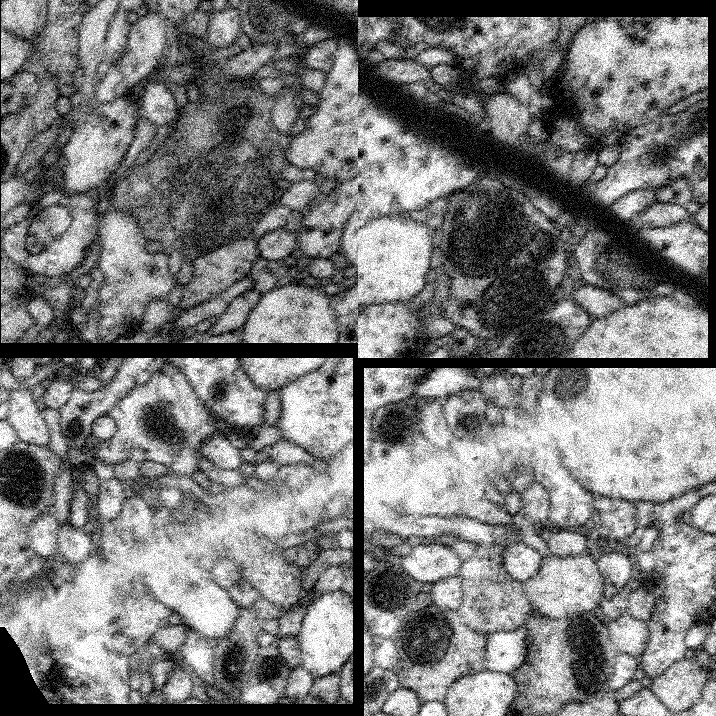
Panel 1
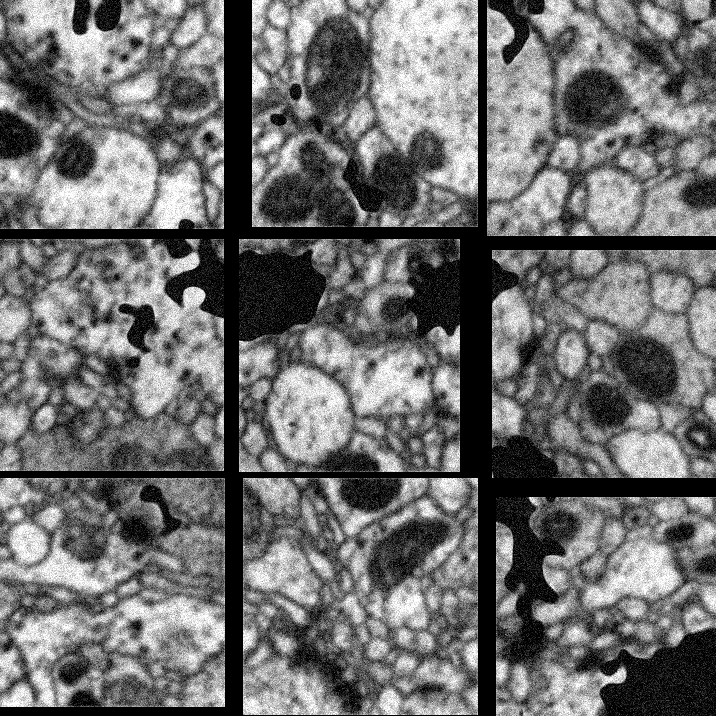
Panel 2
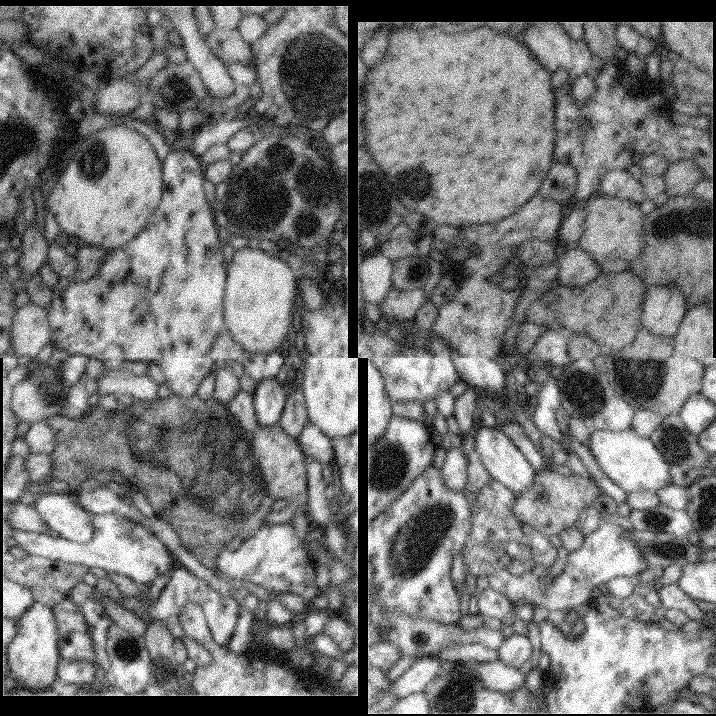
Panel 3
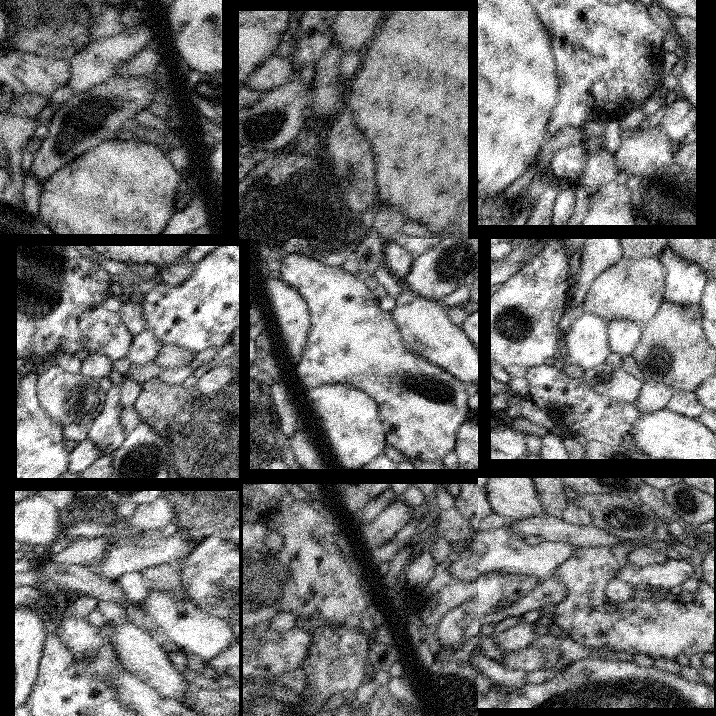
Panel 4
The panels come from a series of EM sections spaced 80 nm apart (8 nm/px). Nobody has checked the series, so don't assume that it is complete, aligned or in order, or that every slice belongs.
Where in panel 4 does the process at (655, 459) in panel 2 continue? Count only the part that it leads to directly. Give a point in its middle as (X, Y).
(664, 436)

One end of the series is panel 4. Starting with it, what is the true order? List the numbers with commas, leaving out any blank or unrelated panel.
4, 1, 3, 2

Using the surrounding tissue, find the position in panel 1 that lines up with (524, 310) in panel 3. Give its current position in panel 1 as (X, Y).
(467, 524)

